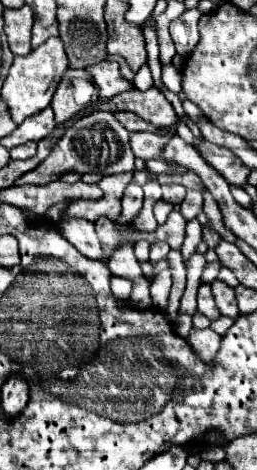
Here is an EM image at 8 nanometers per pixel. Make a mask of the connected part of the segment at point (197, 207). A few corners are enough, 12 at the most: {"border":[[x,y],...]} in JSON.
{"border":[[187,189],[181,215],[189,221],[203,211],[199,189]]}

